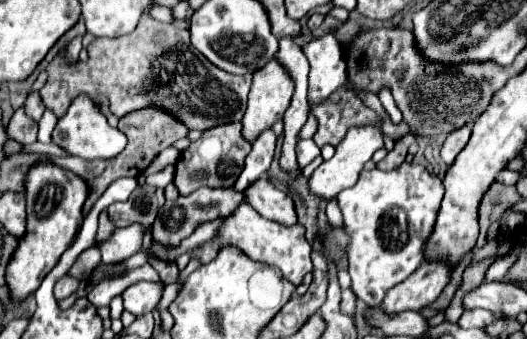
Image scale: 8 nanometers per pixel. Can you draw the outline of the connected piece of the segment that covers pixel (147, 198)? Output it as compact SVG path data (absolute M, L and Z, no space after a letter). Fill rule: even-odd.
M140 185L134 189L128 201L110 205L108 215L116 227L128 227L132 223L140 223L146 233L148 227L152 227L162 203L164 203L164 189Z

